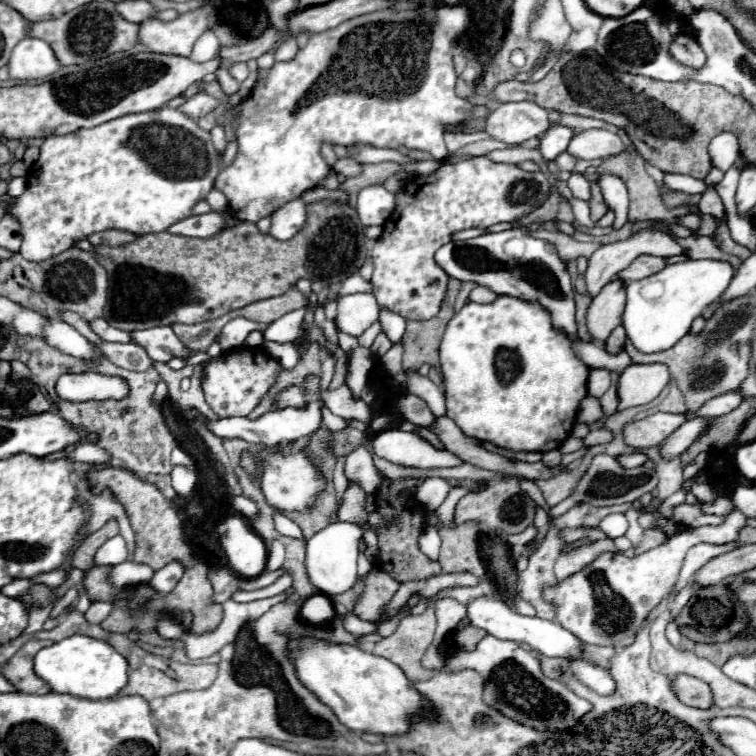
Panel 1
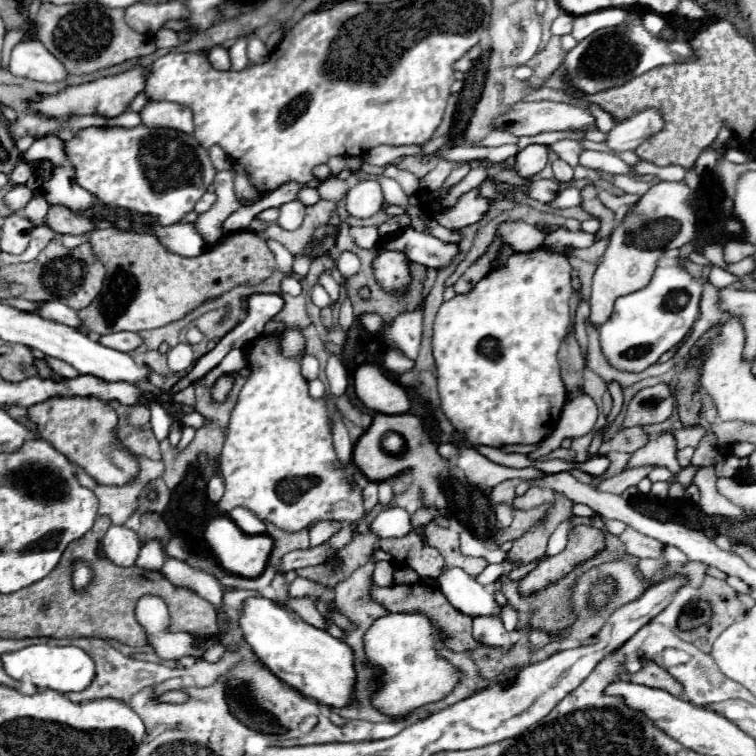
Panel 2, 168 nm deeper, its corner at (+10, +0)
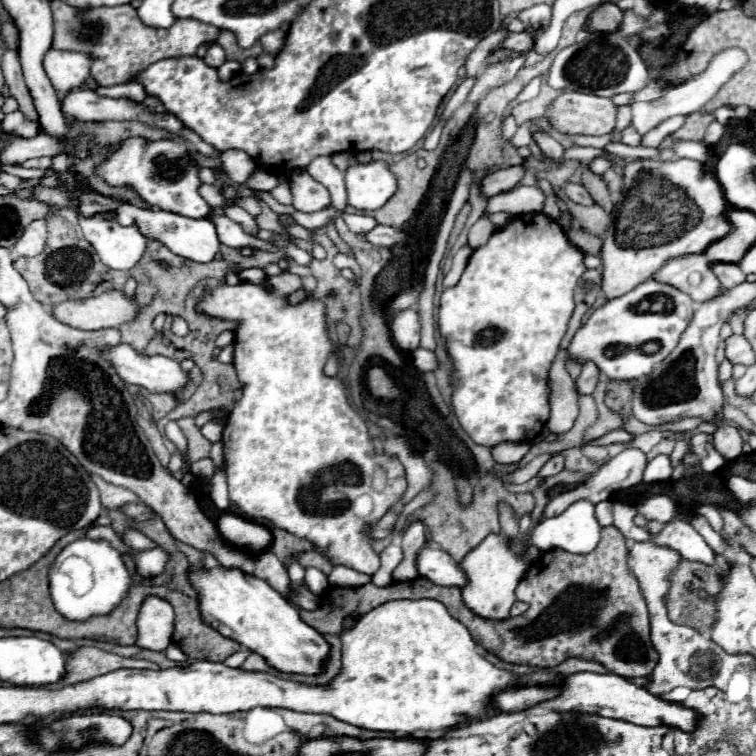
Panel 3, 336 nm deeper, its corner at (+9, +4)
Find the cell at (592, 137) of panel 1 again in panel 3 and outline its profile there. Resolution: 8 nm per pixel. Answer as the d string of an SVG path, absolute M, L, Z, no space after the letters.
M726 49L720 55L716 55L710 61L710 67L696 79L684 83L684 85L670 86L663 80L653 80L646 88L634 94L634 103L632 107L632 127L640 133L646 135L654 127L658 127L662 121L676 117L676 115L690 115L698 111L708 99L716 95L716 91L734 75L734 71L740 71L746 65L746 55L742 49Z

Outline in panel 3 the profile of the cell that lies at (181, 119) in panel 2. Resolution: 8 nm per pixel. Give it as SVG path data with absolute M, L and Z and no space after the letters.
M68 91L62 99L62 113L66 117L76 117L76 119L82 119L82 121L106 121L106 119L116 119L116 121L126 121L126 119L136 119L140 123L146 123L150 127L160 127L160 129L166 129L170 131L172 135L176 137L182 137L190 143L190 147L194 151L198 151L200 155L204 157L220 157L220 151L216 151L212 145L204 143L192 129L188 129L174 113L160 113L160 111L152 111L150 107L146 107L144 103L138 103L134 99L126 99L126 97L120 97L120 99L110 99L110 97L100 97L96 91Z

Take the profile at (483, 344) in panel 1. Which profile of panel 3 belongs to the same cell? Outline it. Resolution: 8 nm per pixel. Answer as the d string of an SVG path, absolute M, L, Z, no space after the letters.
M544 213L518 215L472 253L458 285L444 289L438 329L452 359L452 407L458 423L474 443L494 447L502 441L528 441L544 429L552 393L548 373L574 311L574 287L586 271L582 259L584 255L566 239L556 221Z

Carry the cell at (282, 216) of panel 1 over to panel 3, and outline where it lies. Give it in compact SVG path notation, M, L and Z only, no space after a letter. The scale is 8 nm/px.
M294 171L290 183L292 183L292 207L296 211L314 213L330 205L328 189L314 181L306 171Z

